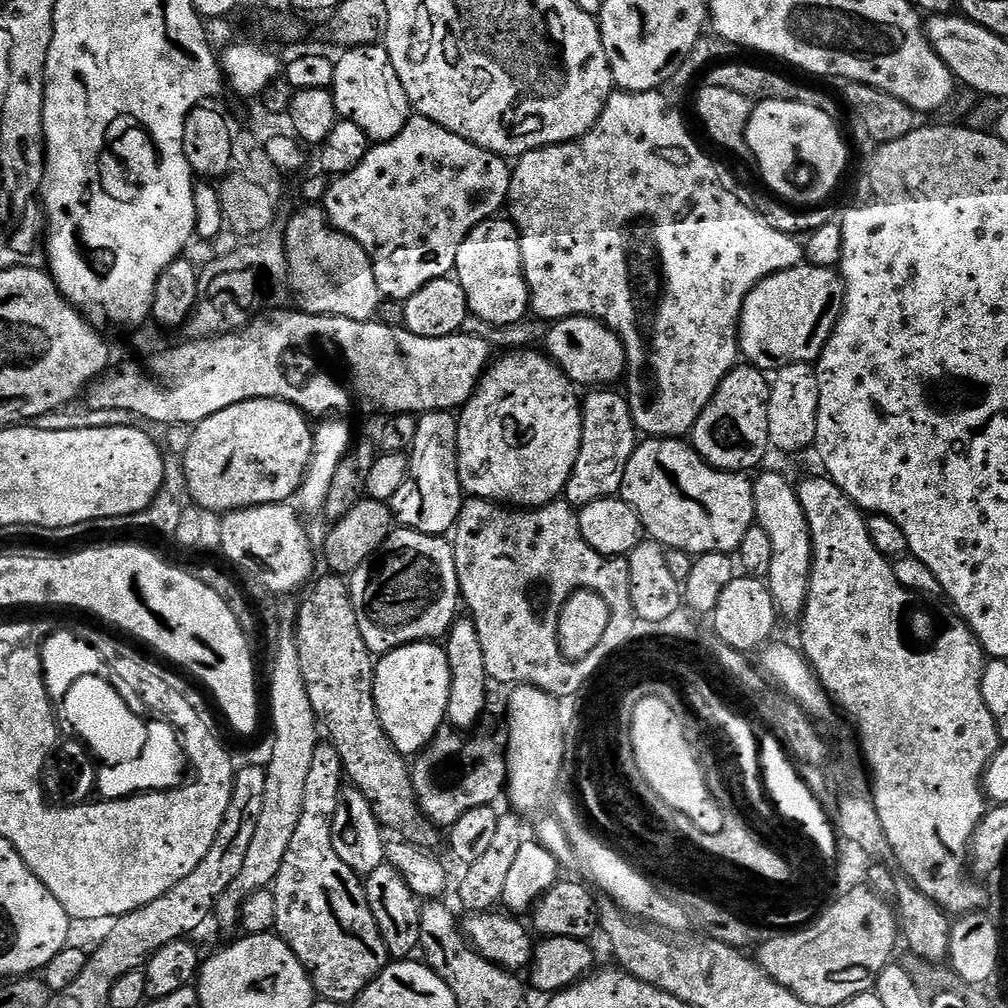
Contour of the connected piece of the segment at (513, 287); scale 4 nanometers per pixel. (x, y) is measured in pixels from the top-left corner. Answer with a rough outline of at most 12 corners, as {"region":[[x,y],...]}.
{"region":[[511,219],[483,220],[454,269],[477,321],[510,326],[530,312]]}

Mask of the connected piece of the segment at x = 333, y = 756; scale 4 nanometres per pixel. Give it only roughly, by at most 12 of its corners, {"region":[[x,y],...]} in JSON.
{"region":[[317,743],[270,889],[315,995],[356,1001],[390,963],[364,880],[334,850],[345,784]]}

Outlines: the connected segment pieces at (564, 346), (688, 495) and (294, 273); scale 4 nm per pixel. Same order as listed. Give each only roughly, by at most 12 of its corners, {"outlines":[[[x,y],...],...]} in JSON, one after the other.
{"outlines":[[[568,316],[546,352],[574,385],[616,386],[623,342],[600,320]],[[680,438],[637,443],[622,498],[665,549],[735,553],[753,481]],[[320,206],[283,229],[295,307],[377,319],[374,266]]]}

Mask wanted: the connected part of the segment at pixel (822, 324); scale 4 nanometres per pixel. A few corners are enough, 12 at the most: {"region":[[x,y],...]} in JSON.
{"region":[[805,262],[744,300],[743,359],[768,374],[819,361],[844,278]]}

